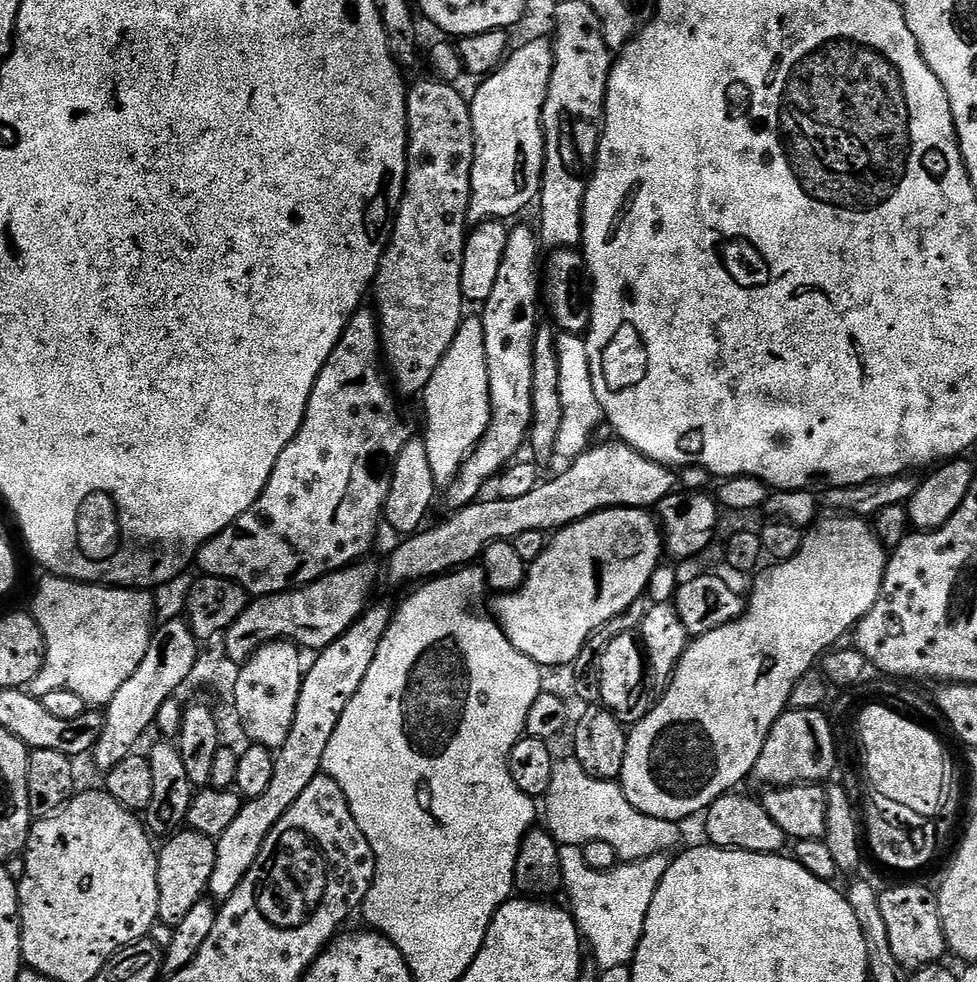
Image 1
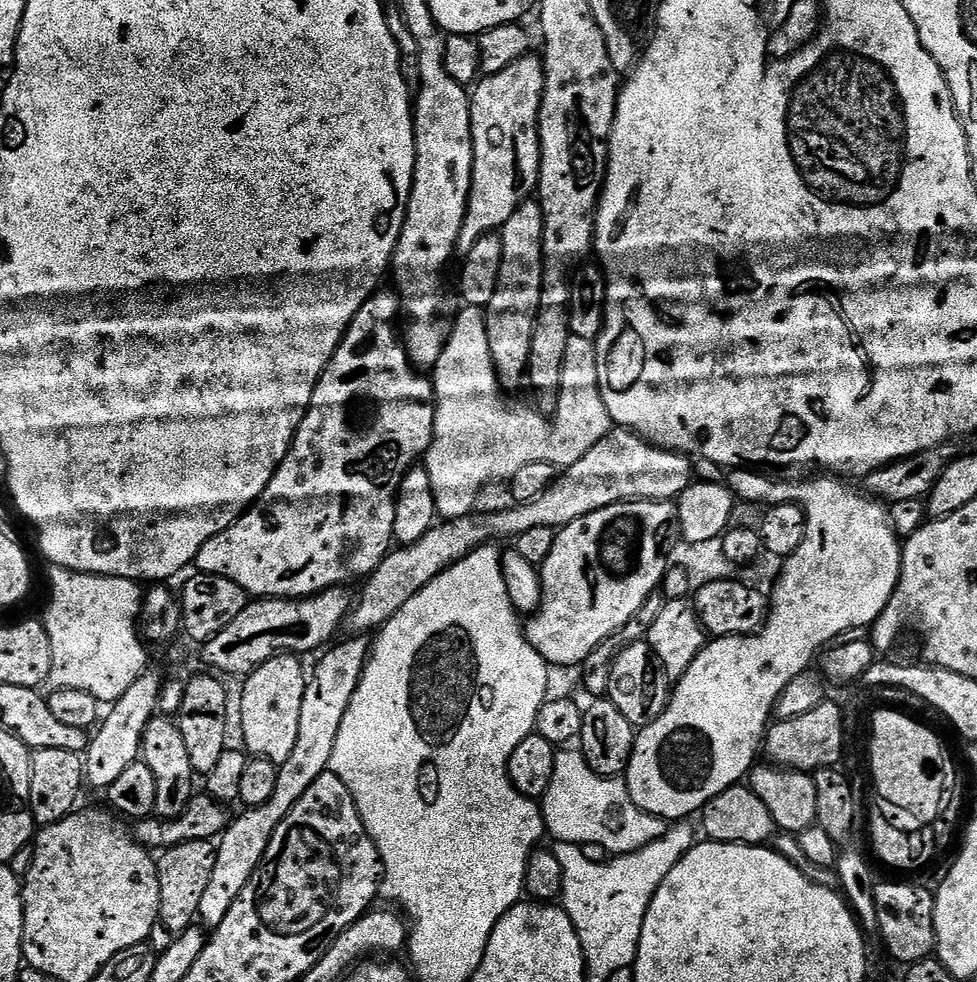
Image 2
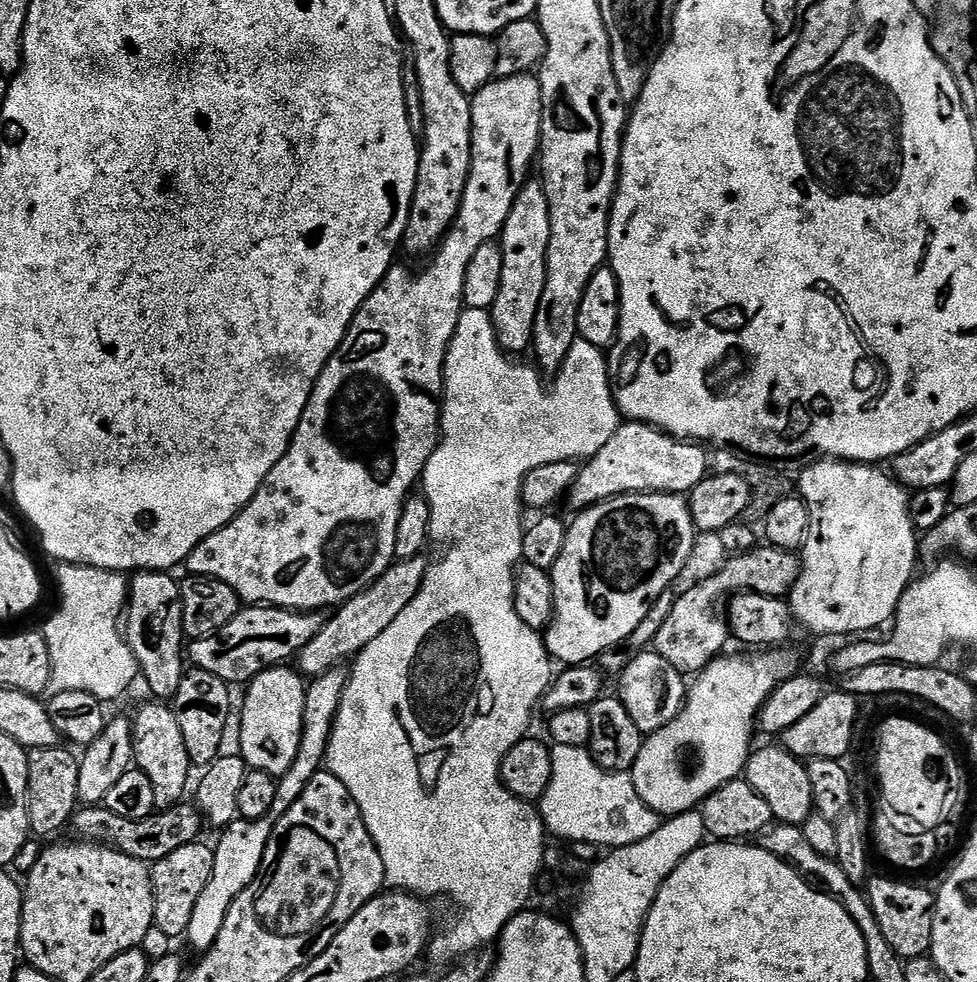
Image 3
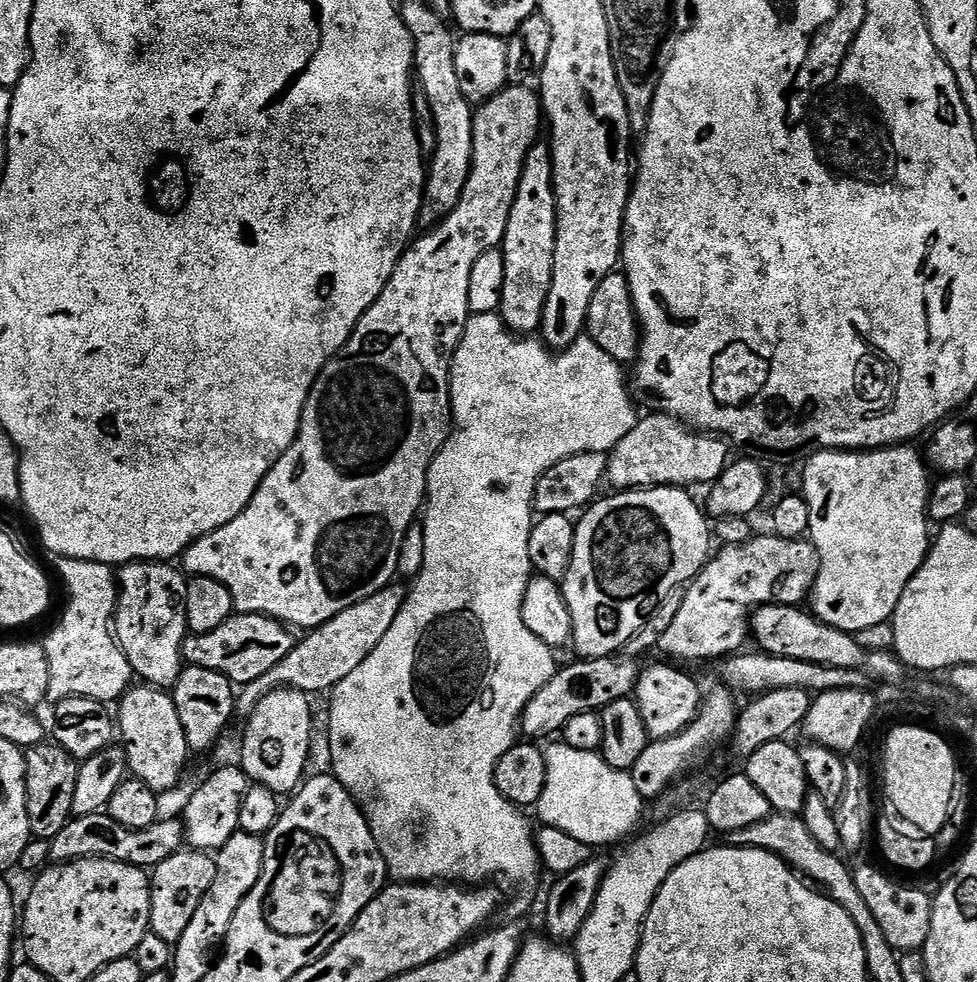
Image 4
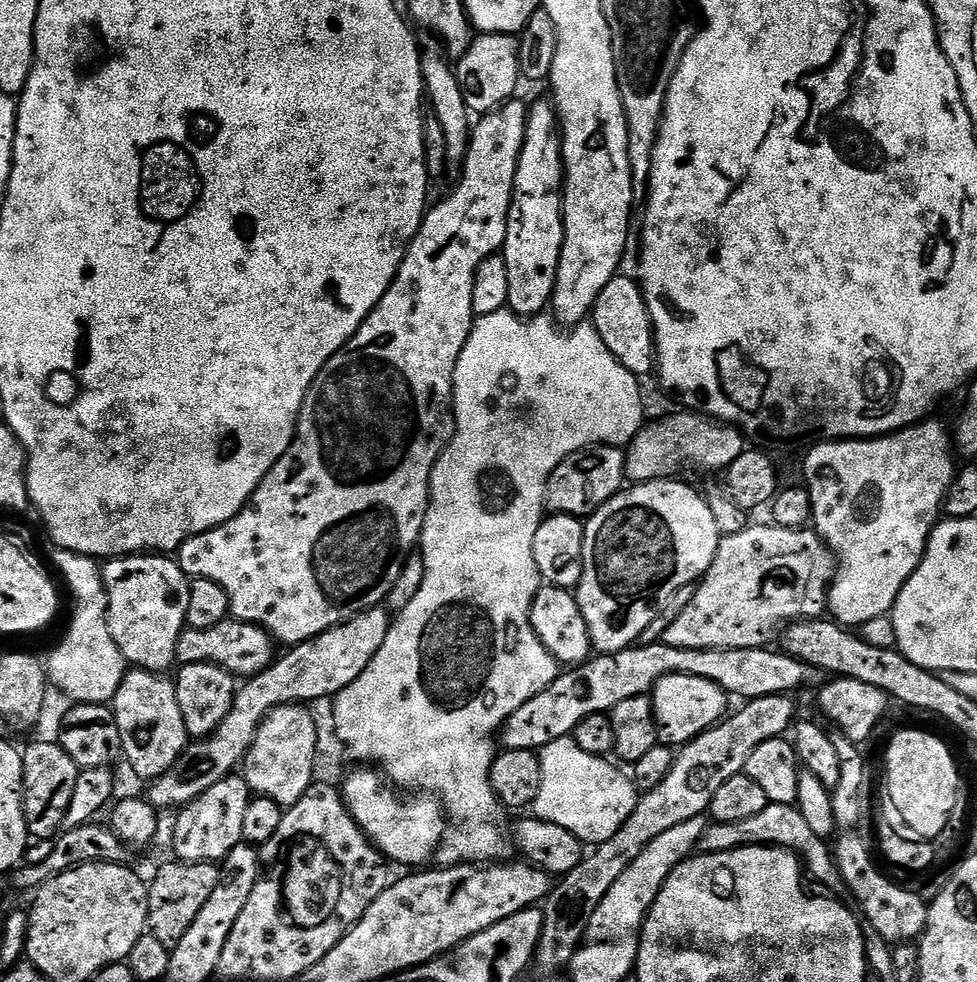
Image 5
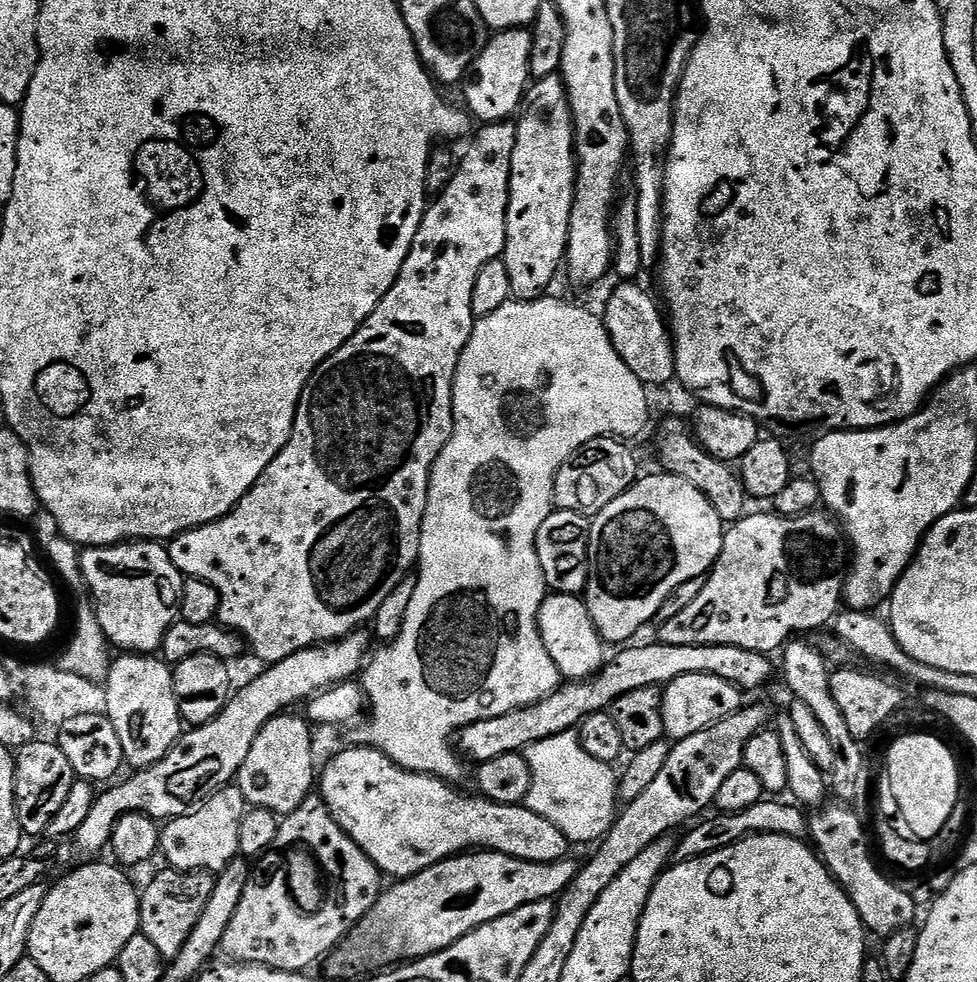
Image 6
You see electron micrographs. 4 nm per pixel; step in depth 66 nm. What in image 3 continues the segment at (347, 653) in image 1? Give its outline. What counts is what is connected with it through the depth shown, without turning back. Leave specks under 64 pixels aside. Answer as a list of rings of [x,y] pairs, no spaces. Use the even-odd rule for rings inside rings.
[[[347,667],[332,668],[326,674],[315,677],[305,687],[306,706],[302,722],[302,742],[298,746],[298,758],[294,758],[294,766],[278,780],[278,795],[274,797],[274,806],[270,806],[270,816],[260,820],[242,820],[237,818],[219,833],[220,841],[214,844],[214,874],[210,874],[210,882],[206,882],[206,890],[194,905],[194,918],[190,918],[190,926],[186,933],[197,953],[207,952],[218,938],[222,930],[222,922],[226,922],[226,914],[230,906],[254,882],[258,870],[262,866],[262,858],[266,854],[266,846],[270,842],[270,834],[274,830],[277,818],[286,814],[298,798],[302,798],[302,790],[310,786],[310,778],[325,767],[328,759],[328,743],[332,737],[332,727],[336,721],[338,710],[342,706],[342,694],[348,685],[350,672]]]

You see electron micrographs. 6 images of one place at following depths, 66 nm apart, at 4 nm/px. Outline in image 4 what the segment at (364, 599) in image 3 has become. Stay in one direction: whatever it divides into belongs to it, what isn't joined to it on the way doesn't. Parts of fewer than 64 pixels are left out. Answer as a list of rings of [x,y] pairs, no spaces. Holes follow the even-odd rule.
[[[393,582],[387,588],[378,590],[378,594],[370,594],[370,598],[350,606],[350,610],[342,610],[342,614],[330,618],[330,622],[301,635],[290,654],[286,654],[286,658],[282,658],[274,670],[239,689],[236,712],[244,718],[251,716],[260,699],[276,688],[297,688],[309,694],[331,693],[338,682],[342,682],[342,678],[354,674],[354,670],[358,670],[358,666],[362,666],[362,662],[374,654],[374,646],[382,642],[386,630],[390,630],[394,618],[398,618],[398,610],[402,610],[405,595],[406,588],[400,582]]]

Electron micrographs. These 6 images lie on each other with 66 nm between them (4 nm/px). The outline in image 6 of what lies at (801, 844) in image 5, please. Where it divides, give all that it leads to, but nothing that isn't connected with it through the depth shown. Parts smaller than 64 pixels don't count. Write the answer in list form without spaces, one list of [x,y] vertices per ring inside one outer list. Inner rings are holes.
[[[765,798],[759,800],[750,810],[720,812],[715,814],[716,816],[709,815],[704,818],[709,818],[709,820],[701,819],[699,822],[693,823],[687,829],[687,832],[689,831],[688,837],[681,844],[677,843],[675,845],[675,859],[683,862],[694,858],[702,858],[706,854],[714,854],[718,850],[726,850],[751,836],[792,836],[796,840],[804,840],[810,832],[810,820],[806,815],[805,809],[792,802],[783,804],[780,800],[783,799]]]

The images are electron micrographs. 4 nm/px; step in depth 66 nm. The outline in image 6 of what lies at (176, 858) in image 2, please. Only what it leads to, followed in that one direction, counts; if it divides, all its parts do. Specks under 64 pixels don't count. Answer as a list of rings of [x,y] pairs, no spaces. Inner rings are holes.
[[[165,867],[145,888],[140,898],[140,932],[158,946],[166,961],[175,960],[199,926],[214,894],[216,876],[206,872],[178,872]]]

